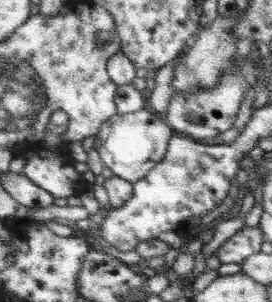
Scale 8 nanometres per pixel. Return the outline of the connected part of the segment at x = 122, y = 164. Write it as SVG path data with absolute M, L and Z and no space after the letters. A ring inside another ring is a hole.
M141 108L131 114L115 114L103 122L99 132L93 136L93 148L99 152L99 158L113 172L113 176L137 182L165 156L169 138L173 134L175 130L163 120L163 116Z

